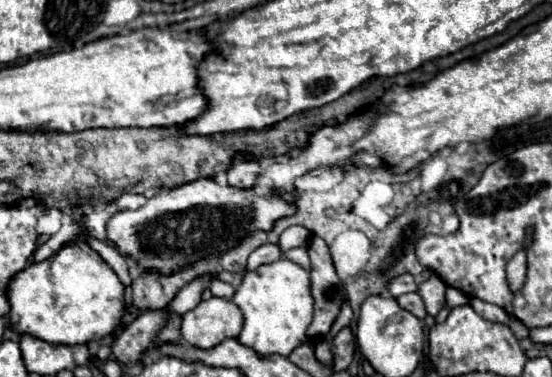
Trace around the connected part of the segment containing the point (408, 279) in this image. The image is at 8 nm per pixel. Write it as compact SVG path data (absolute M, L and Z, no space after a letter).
M401 274L397 278L393 278L393 282L389 282L387 290L397 298L401 294L407 294L407 292L415 292L417 290L417 284L415 284L415 278L411 274Z

